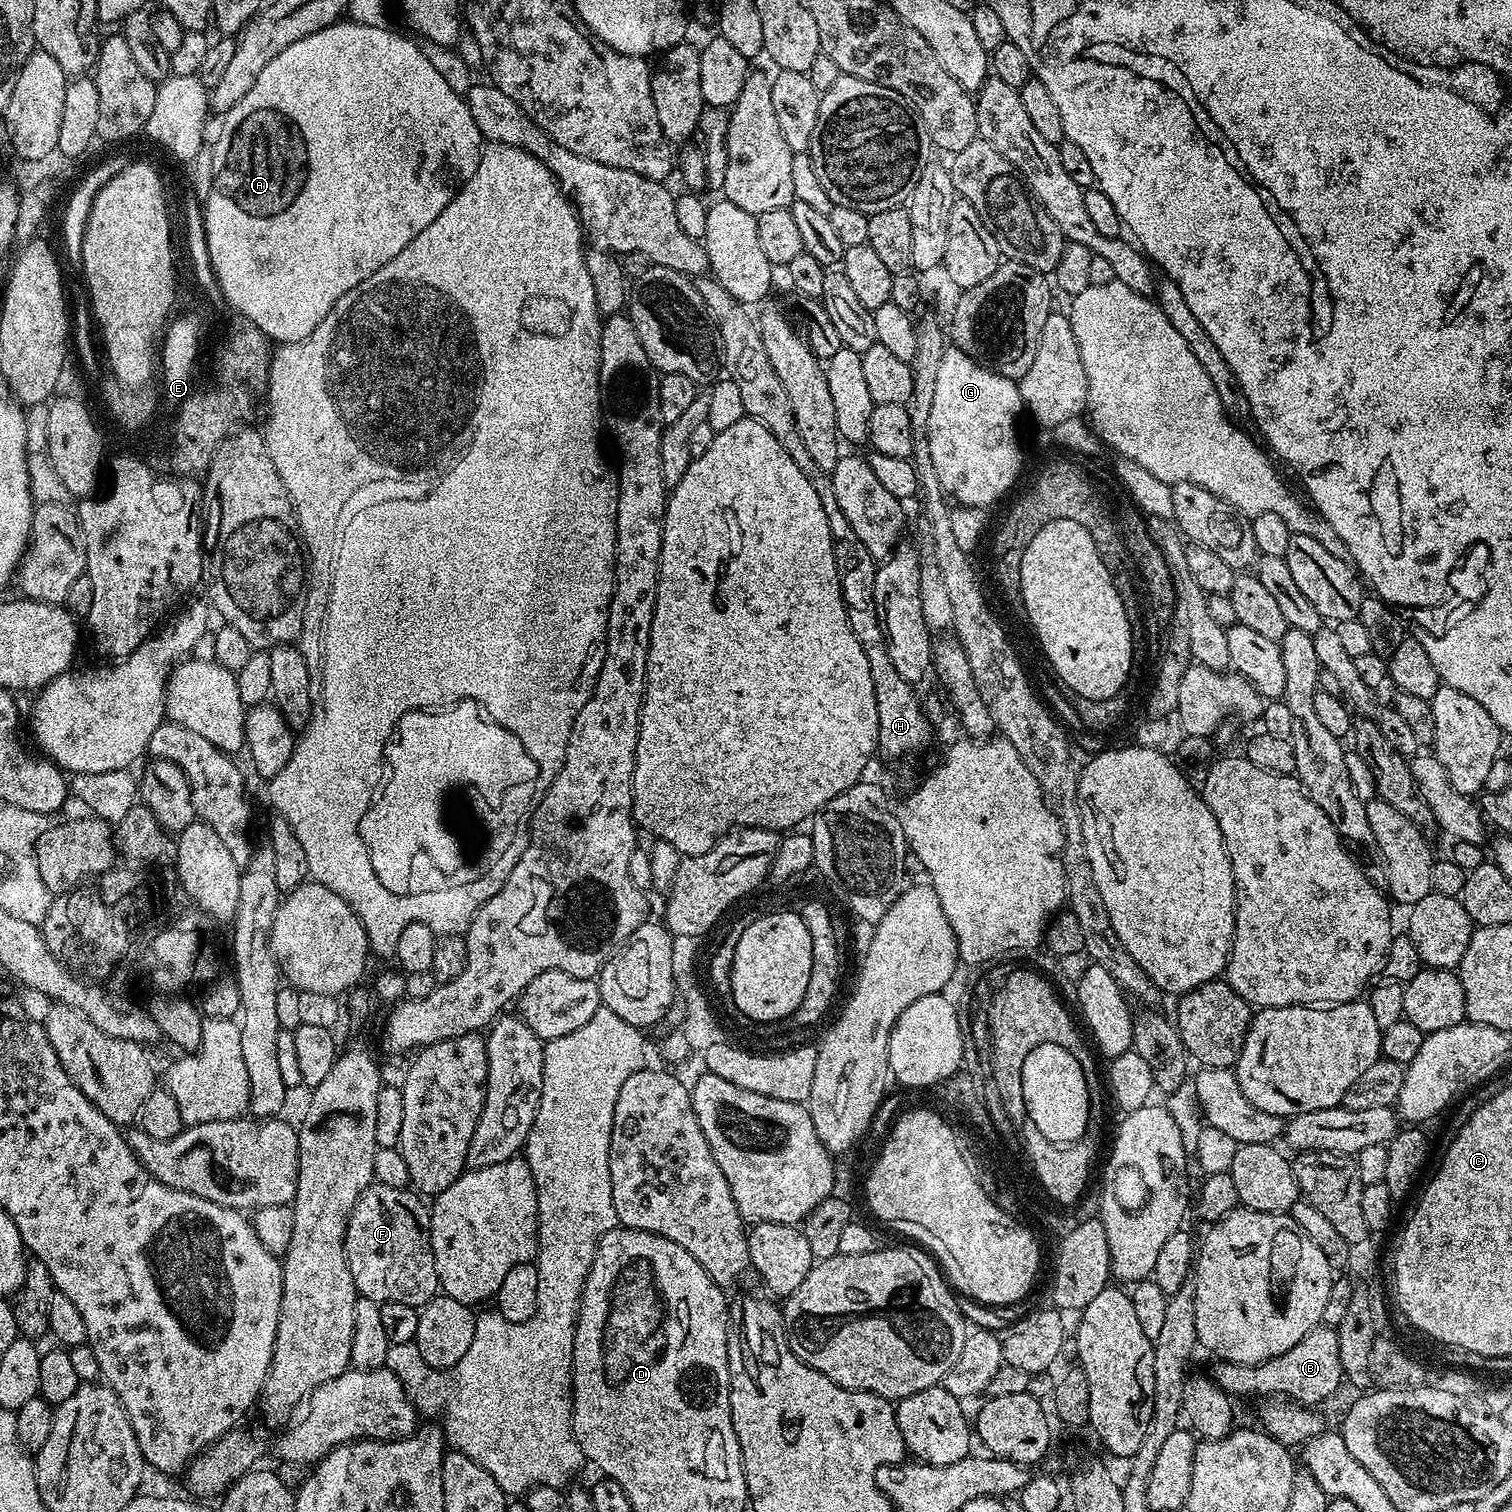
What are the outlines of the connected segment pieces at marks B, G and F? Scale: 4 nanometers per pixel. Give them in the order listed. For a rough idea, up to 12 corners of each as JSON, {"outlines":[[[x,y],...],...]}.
{"outlines":[[[1312,1328],[1265,1364],[1220,1362],[1233,1398],[1331,1401],[1345,1379],[1338,1334]],[[945,347],[930,457],[960,506],[1016,472],[1020,385]],[[368,1185],[344,1253],[359,1295],[419,1310],[440,1282],[429,1209]]]}

